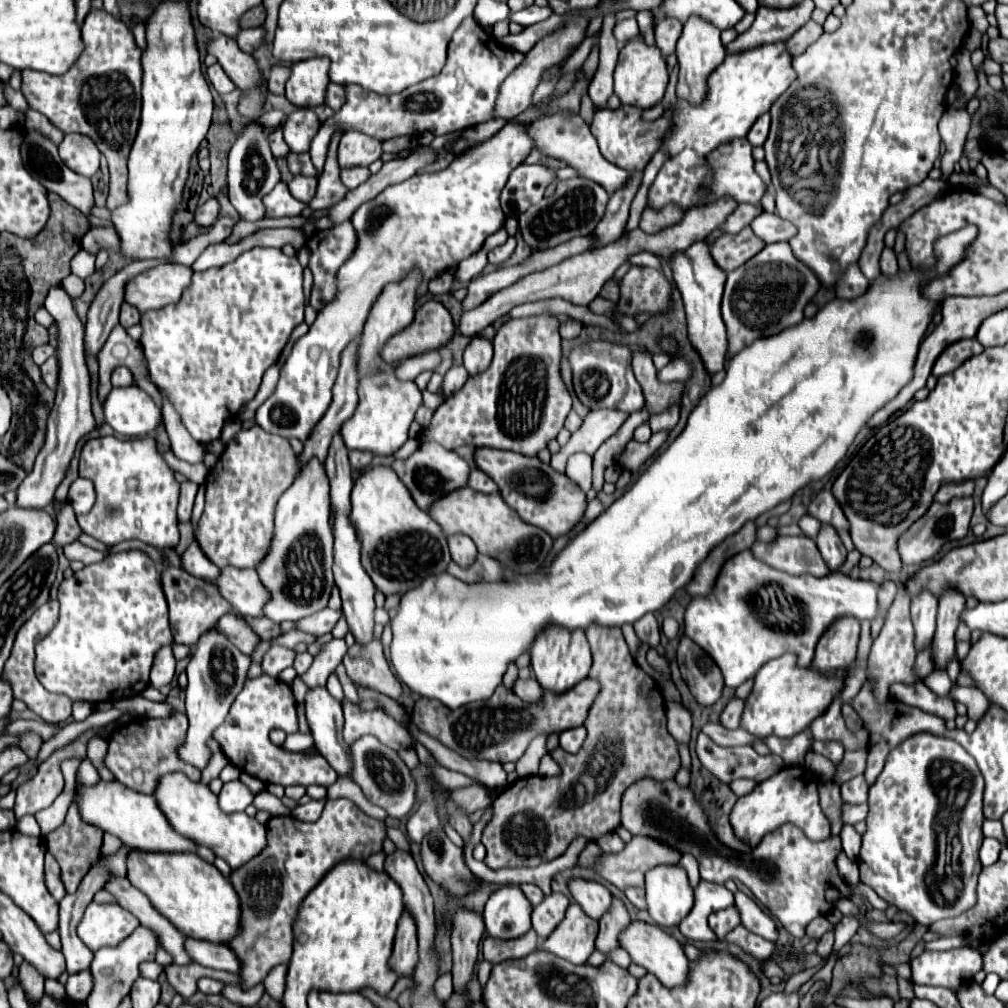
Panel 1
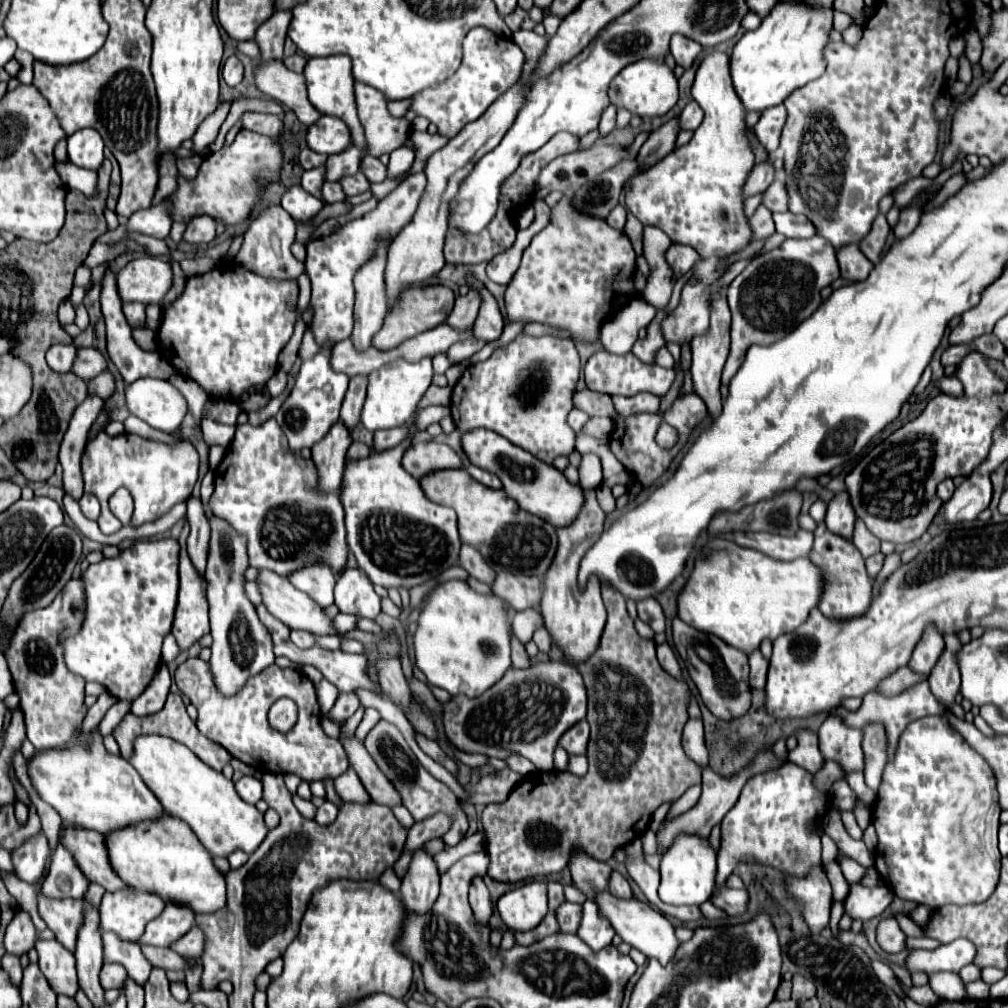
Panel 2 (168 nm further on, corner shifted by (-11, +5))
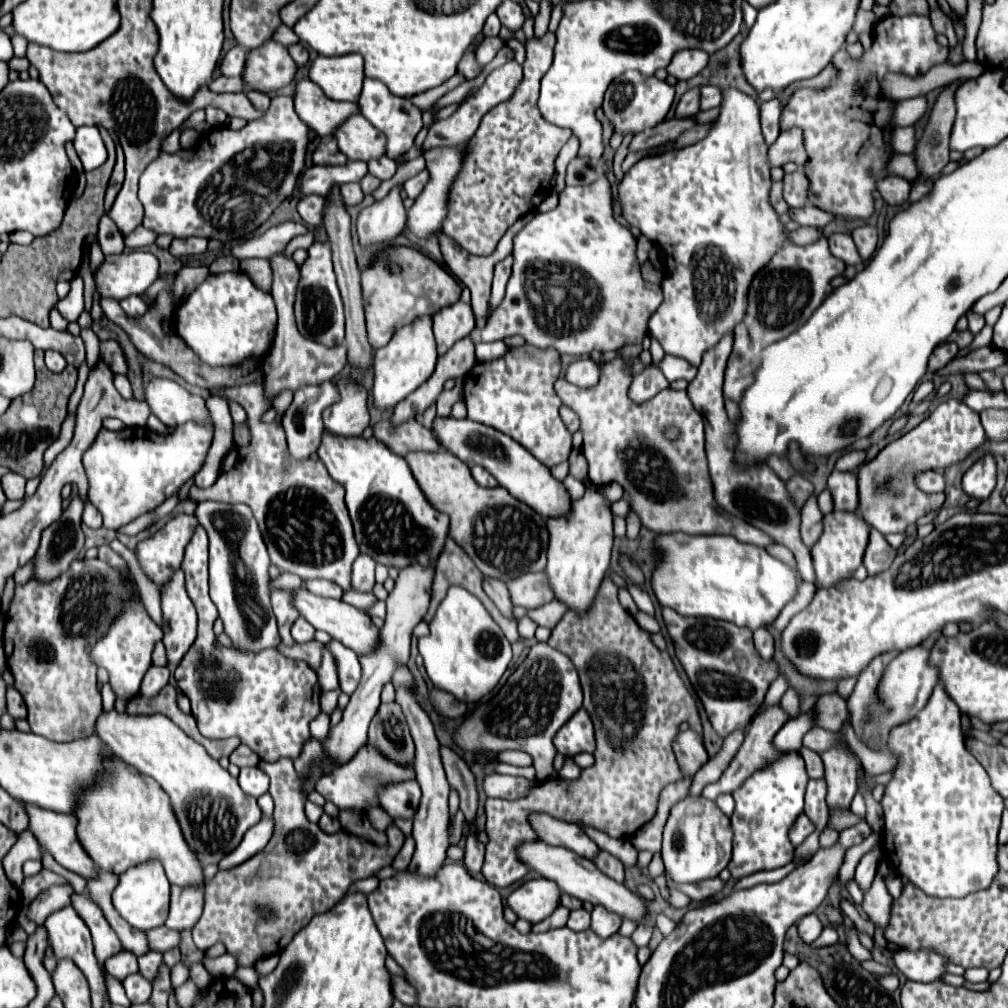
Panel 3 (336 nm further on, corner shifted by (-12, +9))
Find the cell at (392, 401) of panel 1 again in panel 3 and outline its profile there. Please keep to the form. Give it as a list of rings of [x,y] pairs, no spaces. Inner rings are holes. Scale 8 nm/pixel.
[[[422,316],[416,320],[416,324],[408,324],[400,328],[392,336],[392,340],[376,350],[376,362],[374,362],[374,384],[372,384],[372,402],[376,410],[388,410],[394,408],[398,402],[402,402],[410,392],[414,392],[420,384],[424,384],[434,368],[436,368],[436,340],[432,334],[432,318]]]

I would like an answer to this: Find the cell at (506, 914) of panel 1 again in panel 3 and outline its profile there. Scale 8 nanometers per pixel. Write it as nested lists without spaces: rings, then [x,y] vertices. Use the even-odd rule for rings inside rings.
[[[536,878],[516,888],[508,896],[506,904],[516,912],[518,918],[536,924],[554,912],[558,900],[560,900],[560,890],[556,888],[556,884],[546,878]]]

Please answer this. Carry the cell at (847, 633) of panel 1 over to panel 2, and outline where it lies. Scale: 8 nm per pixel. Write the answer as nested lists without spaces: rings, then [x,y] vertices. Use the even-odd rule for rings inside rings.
[[[819,524],[815,530],[815,544],[811,548],[809,560],[827,572],[827,588],[823,588],[823,600],[819,602],[819,610],[829,618],[855,618],[861,616],[871,604],[871,578],[867,576],[863,556],[855,548],[851,540],[843,540],[843,536],[835,536],[827,530],[825,524]]]

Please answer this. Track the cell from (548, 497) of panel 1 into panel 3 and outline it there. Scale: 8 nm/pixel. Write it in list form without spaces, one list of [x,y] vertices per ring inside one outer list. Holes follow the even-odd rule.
[[[436,418],[432,432],[438,436],[442,448],[456,454],[468,466],[474,466],[474,464],[484,466],[498,480],[498,484],[502,488],[506,488],[518,500],[524,500],[524,504],[528,504],[532,510],[540,512],[544,518],[558,518],[558,516],[566,516],[570,512],[572,500],[570,500],[570,494],[564,488],[564,484],[552,476],[550,468],[546,468],[538,458],[534,458],[526,448],[522,448],[516,440],[508,438],[506,434],[502,434],[490,426],[472,422],[468,418],[464,418],[464,420]]]

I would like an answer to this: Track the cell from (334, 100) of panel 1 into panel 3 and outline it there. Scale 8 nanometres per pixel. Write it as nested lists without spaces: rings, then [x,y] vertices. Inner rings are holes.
[[[366,78],[358,106],[360,106],[360,114],[376,130],[380,130],[386,136],[386,156],[388,158],[396,158],[414,146],[416,134],[422,130],[422,116],[420,116],[420,110],[410,104],[408,98],[398,98],[380,80]]]

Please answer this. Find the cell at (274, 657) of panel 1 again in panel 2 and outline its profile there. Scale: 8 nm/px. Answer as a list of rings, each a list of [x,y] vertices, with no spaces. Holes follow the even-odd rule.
[[[291,630],[291,642],[295,646],[299,646],[299,648],[305,650],[305,648],[315,646],[315,636],[309,634],[309,632],[305,632],[305,630]]]

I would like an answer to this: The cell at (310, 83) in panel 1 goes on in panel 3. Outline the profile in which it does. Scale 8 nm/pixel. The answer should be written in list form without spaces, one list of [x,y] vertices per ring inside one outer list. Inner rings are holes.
[[[346,54],[346,56],[318,56],[310,64],[310,80],[316,82],[326,98],[330,100],[344,100],[344,102],[356,102],[362,92],[362,80],[364,80],[364,60],[360,54]]]

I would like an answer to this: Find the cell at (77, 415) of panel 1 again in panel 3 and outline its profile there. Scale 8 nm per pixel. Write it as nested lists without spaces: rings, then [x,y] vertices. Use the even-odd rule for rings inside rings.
[[[114,374],[114,386],[124,398],[132,398],[132,388],[130,388],[130,382],[124,374]]]

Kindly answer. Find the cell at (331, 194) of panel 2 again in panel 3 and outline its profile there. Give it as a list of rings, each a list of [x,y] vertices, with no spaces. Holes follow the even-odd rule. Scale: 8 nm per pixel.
[[[342,184],[340,186],[340,196],[342,196],[346,206],[356,206],[364,198],[364,194],[360,192],[360,184]]]

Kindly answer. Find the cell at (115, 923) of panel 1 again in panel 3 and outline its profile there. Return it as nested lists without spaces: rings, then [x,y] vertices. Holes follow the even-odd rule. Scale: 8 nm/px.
[[[152,860],[152,864],[140,864],[140,868],[130,868],[120,876],[118,886],[112,892],[112,904],[116,912],[138,930],[152,930],[164,924],[164,916],[168,916],[170,902],[170,884],[164,874],[164,868]]]

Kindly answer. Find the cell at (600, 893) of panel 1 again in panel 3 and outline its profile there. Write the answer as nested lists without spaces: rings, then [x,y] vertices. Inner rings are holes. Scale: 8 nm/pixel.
[[[532,816],[532,822],[536,824],[536,832],[540,832],[540,840],[550,846],[568,848],[588,860],[594,860],[600,852],[600,848],[576,824],[568,824],[564,820],[552,820],[552,816],[550,818],[548,816]]]

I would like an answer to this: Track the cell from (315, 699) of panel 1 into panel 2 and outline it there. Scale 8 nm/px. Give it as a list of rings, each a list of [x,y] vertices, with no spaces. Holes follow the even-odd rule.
[[[355,736],[347,738],[343,742],[343,748],[345,748],[347,758],[349,758],[351,766],[355,768],[359,780],[363,782],[365,790],[369,792],[369,796],[375,804],[387,804],[389,808],[403,804],[395,786],[387,780],[387,776],[379,770],[379,766],[371,758],[371,754],[365,750],[365,746]]]

